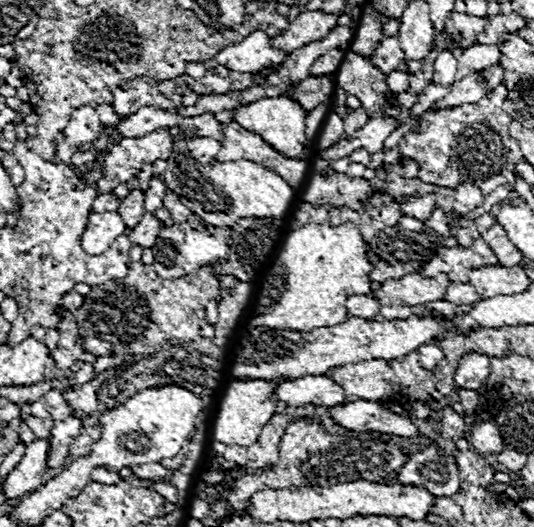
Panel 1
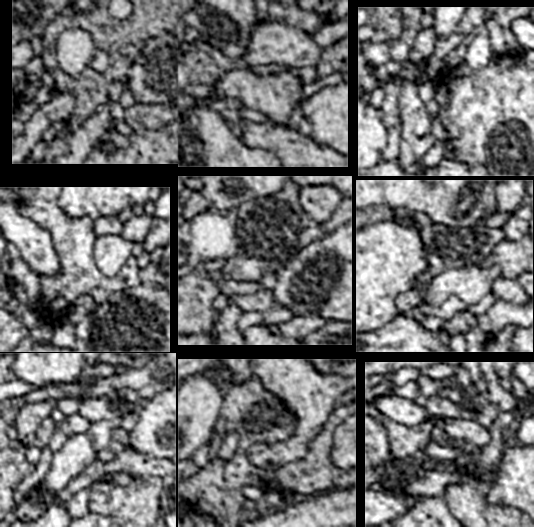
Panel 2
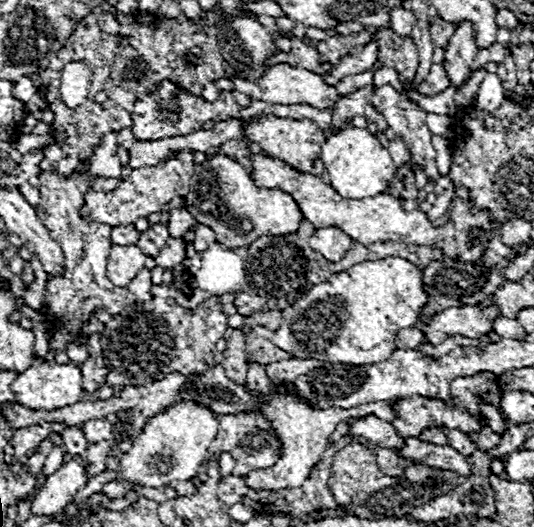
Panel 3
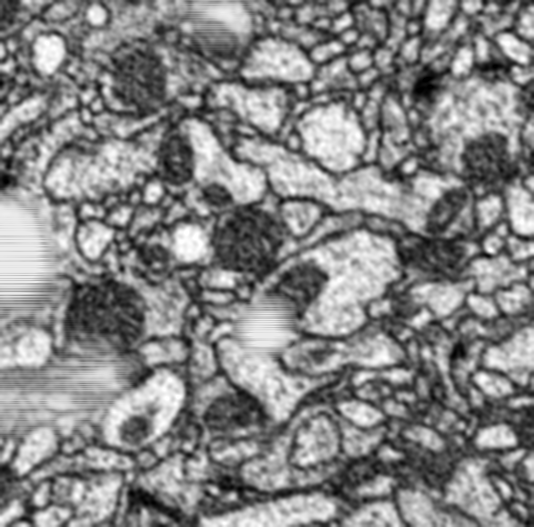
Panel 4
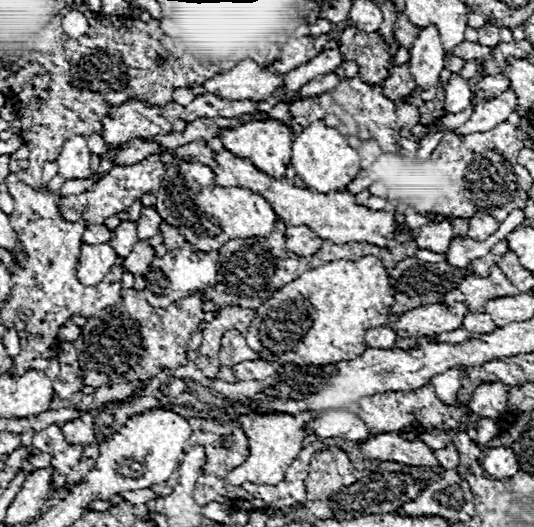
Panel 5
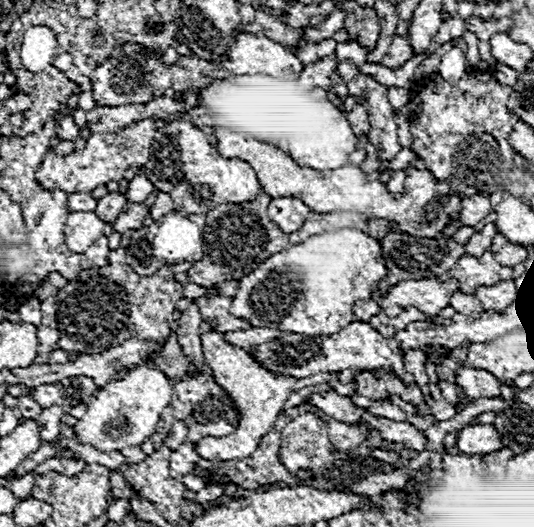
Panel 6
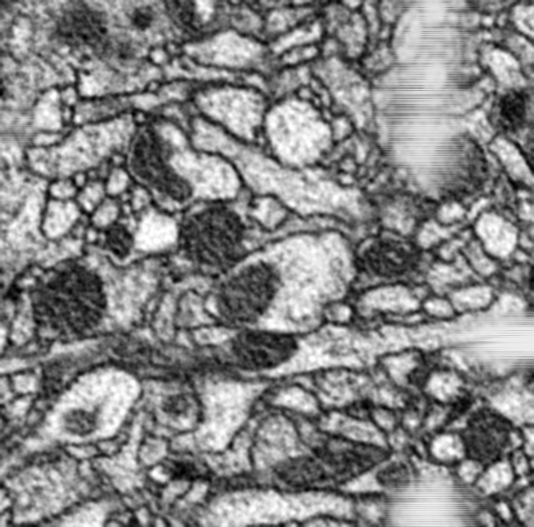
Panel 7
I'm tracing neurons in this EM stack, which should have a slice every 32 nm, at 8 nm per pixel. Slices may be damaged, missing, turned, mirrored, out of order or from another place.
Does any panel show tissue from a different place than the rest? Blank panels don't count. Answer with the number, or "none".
none

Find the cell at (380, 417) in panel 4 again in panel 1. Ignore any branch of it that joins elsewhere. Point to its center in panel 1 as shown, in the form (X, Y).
(308, 390)

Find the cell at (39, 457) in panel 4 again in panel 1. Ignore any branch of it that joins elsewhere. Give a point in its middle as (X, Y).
(28, 477)

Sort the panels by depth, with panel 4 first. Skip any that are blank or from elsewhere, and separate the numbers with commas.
4, 2, 6, 3, 7, 5, 1

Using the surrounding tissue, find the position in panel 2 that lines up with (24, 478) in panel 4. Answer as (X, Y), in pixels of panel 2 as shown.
(63, 489)

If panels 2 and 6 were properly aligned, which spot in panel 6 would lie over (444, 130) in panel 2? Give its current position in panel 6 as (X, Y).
(413, 138)

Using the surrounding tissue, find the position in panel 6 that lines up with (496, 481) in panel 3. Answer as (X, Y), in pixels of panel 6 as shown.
(448, 455)

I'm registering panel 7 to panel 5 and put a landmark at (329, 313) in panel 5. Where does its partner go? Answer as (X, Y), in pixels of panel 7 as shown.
(289, 285)

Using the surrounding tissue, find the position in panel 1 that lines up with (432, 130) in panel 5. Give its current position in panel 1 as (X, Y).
(420, 99)

